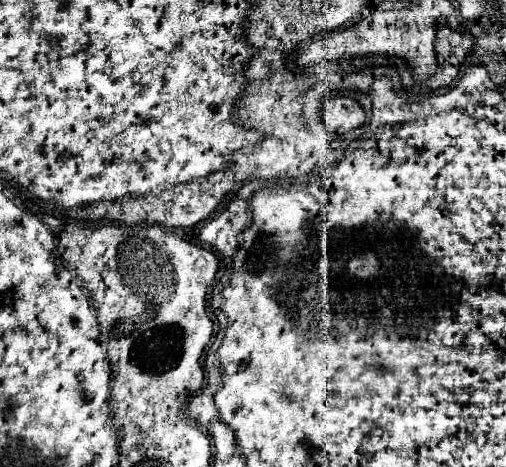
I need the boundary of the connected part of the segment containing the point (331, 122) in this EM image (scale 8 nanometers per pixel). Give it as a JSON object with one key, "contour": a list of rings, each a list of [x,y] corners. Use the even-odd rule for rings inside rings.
{"contour":[[[329,98],[323,102],[321,108],[323,120],[327,120],[329,132],[345,134],[353,128],[359,128],[365,122],[365,112],[353,98]]]}

